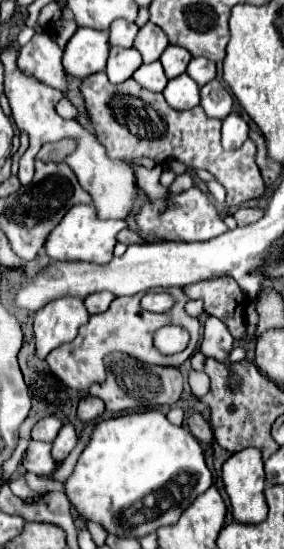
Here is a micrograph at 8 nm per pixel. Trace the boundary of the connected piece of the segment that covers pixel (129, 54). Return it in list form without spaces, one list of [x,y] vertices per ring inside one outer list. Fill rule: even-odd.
[[[110,48],[110,58],[106,66],[106,74],[112,84],[120,84],[128,80],[136,68],[142,64],[142,56],[136,48]]]

